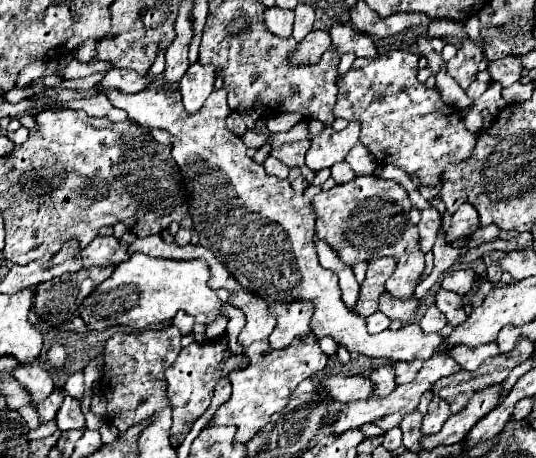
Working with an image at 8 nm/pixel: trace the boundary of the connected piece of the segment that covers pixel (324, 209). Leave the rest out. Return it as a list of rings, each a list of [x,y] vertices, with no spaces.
[[[363,175],[348,184],[334,186],[328,192],[320,192],[312,200],[318,212],[318,238],[328,242],[336,254],[352,266],[356,260],[370,260],[376,256],[392,256],[396,270],[386,282],[386,290],[394,298],[412,298],[424,272],[424,258],[420,258],[418,228],[408,220],[412,202],[404,186],[394,180],[384,180],[376,175]]]

